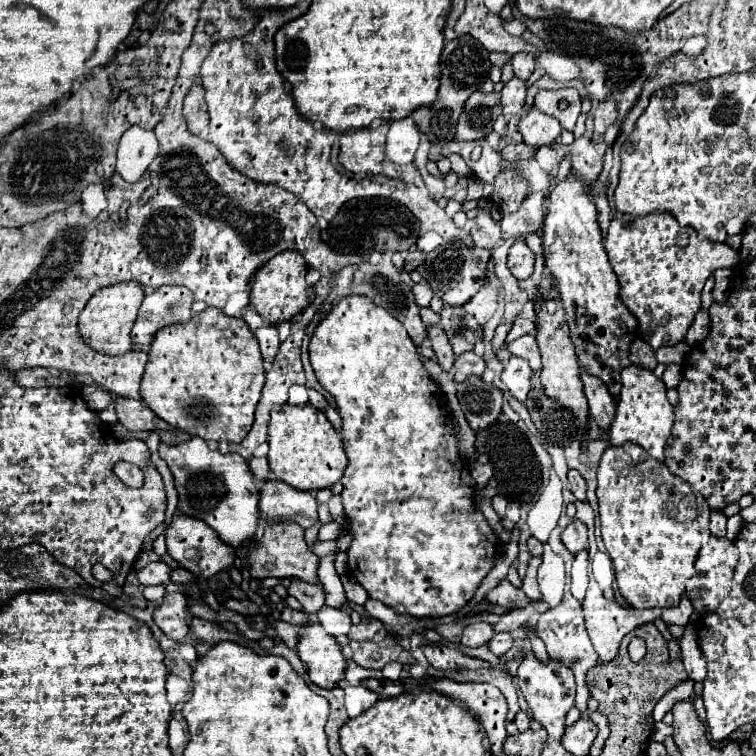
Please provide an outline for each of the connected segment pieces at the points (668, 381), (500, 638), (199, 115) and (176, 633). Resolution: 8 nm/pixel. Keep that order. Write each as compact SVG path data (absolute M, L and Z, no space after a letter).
M670 364L663 373L663 383L667 387L677 387L683 379L683 367L678 364Z
M497 633L497 637L493 637L491 643L487 643L489 651L495 653L497 657L505 655L511 649L511 645L513 645L513 637L509 633Z
M193 83L189 95L185 97L183 105L183 115L193 133L201 133L203 127L209 123L207 119L207 103L205 103L205 91L199 83Z
M169 593L165 595L163 603L155 609L153 619L157 627L173 641L181 641L189 635L191 619L189 619L189 605L187 605L187 595L183 593Z

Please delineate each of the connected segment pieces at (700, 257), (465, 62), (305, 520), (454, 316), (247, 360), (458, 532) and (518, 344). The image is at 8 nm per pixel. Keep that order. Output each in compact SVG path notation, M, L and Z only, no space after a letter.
M667 213L647 217L621 215L613 219L605 237L609 263L619 279L619 295L627 309L637 317L641 337L653 347L683 341L695 313L701 309L705 281L717 269L731 269L739 261L739 251L727 243L709 243L691 227L681 227Z
M461 35L461 37L455 37L453 41L445 43L445 49L441 55L441 87L439 87L437 101L431 103L429 107L419 107L411 113L411 119L417 123L421 133L427 135L427 139L431 143L453 141L455 125L461 115L463 103L467 101L467 97L471 93L475 93L483 85L483 81L489 77L489 69L491 69L489 51L483 49L477 39L473 39L469 35Z
M263 481L259 519L267 525L295 523L309 529L317 525L317 499L311 493L297 491L283 481Z
M445 305L439 325L445 329L455 355L473 351L475 343L481 341L481 325L463 307Z
M207 307L205 311L193 315L187 323L163 327L163 331L155 335L149 347L149 361L139 393L157 417L181 431L187 431L191 437L201 437L205 441L239 443L245 439L253 425L253 413L261 399L263 385L263 357L259 351L259 343L249 331L247 323L243 319L225 315L221 309Z
M349 295L349 297L339 299L339 303L335 303L331 307L331 311L325 315L325 319L317 325L317 329L309 341L309 357L311 357L311 365L315 369L319 383L337 401L337 411L339 411L341 421L343 421L341 439L345 445L345 453L349 457L349 465L341 477L341 483L345 487L341 497L343 497L343 507L345 507L345 515L347 515L347 523L349 523L347 529L353 535L353 543L349 547L347 575L353 577L355 581L359 581L371 599L381 601L383 605L391 607L395 613L405 613L405 615L413 615L413 617L443 617L443 615L451 615L451 613L461 611L465 607L465 603L469 599L473 599L477 587L481 585L481 581L485 579L485 575L493 567L493 561L495 561L501 547L499 547L497 535L489 527L479 505L475 505L475 501L473 501L475 481L471 479L465 461L461 461L461 457L457 453L453 419L441 403L443 397L441 397L439 385L429 377L423 363L419 361L417 347L413 345L405 327L393 315L389 315L383 307L371 303L371 299L367 299L365 295Z
M523 335L523 337L507 343L507 349L511 355L519 355L521 359L525 359L533 371L541 371L541 355L539 355L535 337Z

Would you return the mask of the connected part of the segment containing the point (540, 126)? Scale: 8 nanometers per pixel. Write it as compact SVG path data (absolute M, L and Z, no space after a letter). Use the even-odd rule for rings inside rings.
M531 109L519 121L517 129L523 135L523 143L531 147L543 147L543 145L551 145L559 137L561 123L555 117L549 117L537 109Z

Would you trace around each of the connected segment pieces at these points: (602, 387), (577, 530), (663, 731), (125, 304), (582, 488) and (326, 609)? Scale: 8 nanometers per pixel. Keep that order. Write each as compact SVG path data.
M581 369L581 381L583 381L583 387L585 387L585 395L587 395L589 411L591 411L593 419L597 421L597 425L601 429L607 431L613 417L615 417L613 395L607 391L607 385L597 375L589 375L585 369Z
M577 519L571 521L567 525L567 529L563 531L561 541L573 555L577 555L579 551L583 551L587 547L587 527L581 521L577 521Z
M657 723L657 725L655 725L655 731L653 731L653 735L651 735L651 739L663 743L663 741L665 741L667 737L671 737L671 735L673 735L673 727L669 727L669 725L665 725L665 723Z
M117 283L99 289L79 315L79 333L89 347L107 355L123 355L133 349L131 327L137 319L137 311L143 303L145 289L141 283Z
M571 469L569 473L567 473L567 481L569 481L569 487L571 487L571 493L579 499L579 501L587 501L587 483L585 483L585 479L579 475L579 471L575 471L575 469Z
M329 605L321 607L321 611L317 613L317 619L323 625L323 629L327 633L331 633L333 637L347 637L349 629L353 625L347 613L343 613L343 611L335 609L335 607L329 607Z

